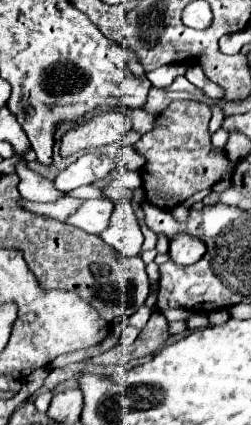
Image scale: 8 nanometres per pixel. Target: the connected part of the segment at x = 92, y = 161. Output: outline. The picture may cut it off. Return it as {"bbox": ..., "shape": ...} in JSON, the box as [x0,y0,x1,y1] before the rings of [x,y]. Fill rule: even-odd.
{"bbox":[55,153,117,191],"shape":[[[85,153],[57,175],[55,187],[59,191],[73,191],[81,185],[93,185],[105,179],[115,169],[117,169],[117,163],[111,157],[101,153]],[[99,157],[103,157],[103,161]]]}

